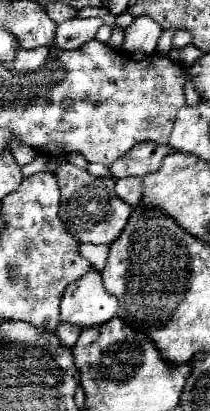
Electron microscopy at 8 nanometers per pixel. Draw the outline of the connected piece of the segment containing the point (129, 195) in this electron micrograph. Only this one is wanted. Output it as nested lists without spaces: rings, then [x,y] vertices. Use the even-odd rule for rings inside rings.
[[[120,178],[116,180],[116,196],[136,208],[142,200],[142,180],[140,178]]]

